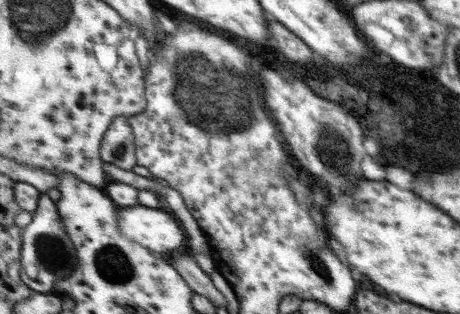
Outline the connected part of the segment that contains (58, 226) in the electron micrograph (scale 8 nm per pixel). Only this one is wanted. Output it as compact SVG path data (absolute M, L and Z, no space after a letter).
M51 192L43 193L34 220L26 227L23 275L27 283L38 293L55 293L56 281L65 280L75 273L78 262L76 246L69 238L56 199Z

